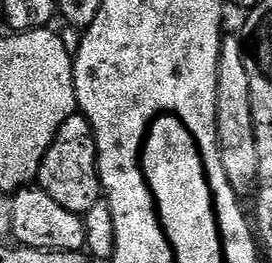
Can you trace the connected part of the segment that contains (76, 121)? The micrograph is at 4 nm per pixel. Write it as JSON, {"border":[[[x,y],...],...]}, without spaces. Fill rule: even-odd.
{"border":[[[75,112],[71,118],[64,120],[56,132],[42,157],[36,182],[41,190],[52,196],[52,200],[56,200],[56,204],[83,216],[103,197],[102,182],[98,178],[98,145],[89,120],[81,112]]]}

